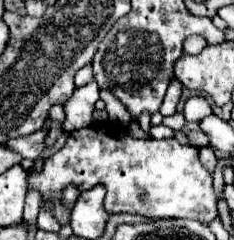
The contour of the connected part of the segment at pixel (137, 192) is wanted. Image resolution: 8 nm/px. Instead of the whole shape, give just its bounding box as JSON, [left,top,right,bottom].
[28,124,218,224]

